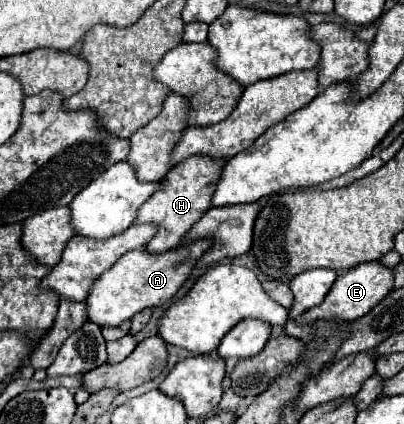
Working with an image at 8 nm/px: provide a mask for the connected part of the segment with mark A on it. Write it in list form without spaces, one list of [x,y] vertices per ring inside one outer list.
[[[197,240],[189,246],[177,246],[173,250],[151,254],[141,250],[131,250],[117,264],[107,270],[91,288],[87,302],[87,318],[99,326],[119,326],[125,320],[131,320],[133,314],[145,308],[157,308],[167,304],[181,286],[189,280],[197,260],[211,248],[211,240]]]

